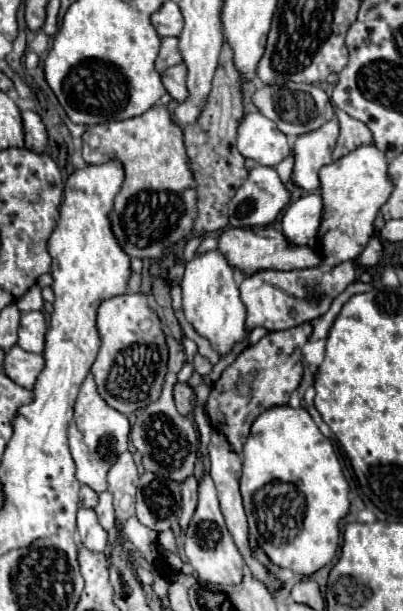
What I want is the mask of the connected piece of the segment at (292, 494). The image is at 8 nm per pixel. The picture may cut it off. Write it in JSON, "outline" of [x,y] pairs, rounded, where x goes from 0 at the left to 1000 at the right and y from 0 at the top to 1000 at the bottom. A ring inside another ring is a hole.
{"outline":[[[697,663],[648,676],[623,696],[623,712],[603,728],[598,745],[598,810],[618,849],[618,869],[663,912],[682,925],[727,931],[742,941],[777,941],[821,921],[841,895],[841,853],[866,840],[866,794],[821,722],[797,712],[762,669]]]}

